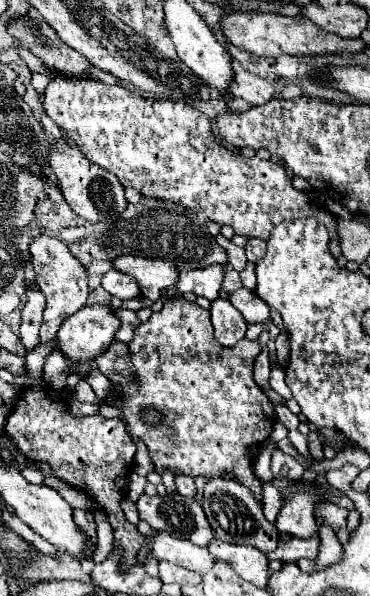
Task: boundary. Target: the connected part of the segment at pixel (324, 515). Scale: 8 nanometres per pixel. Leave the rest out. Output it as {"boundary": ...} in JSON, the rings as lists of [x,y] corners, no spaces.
{"boundary":[[[322,503],[320,509],[316,511],[316,515],[324,521],[324,525],[330,525],[330,527],[346,527],[346,515],[348,515],[348,509],[342,509],[334,503]]]}

